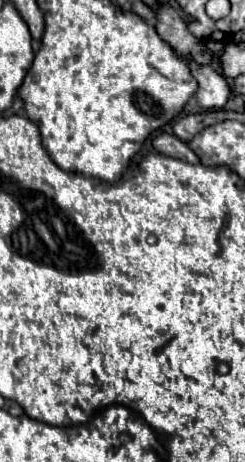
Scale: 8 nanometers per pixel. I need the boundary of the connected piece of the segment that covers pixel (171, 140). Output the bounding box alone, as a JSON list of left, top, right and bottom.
[153,135,199,163]

